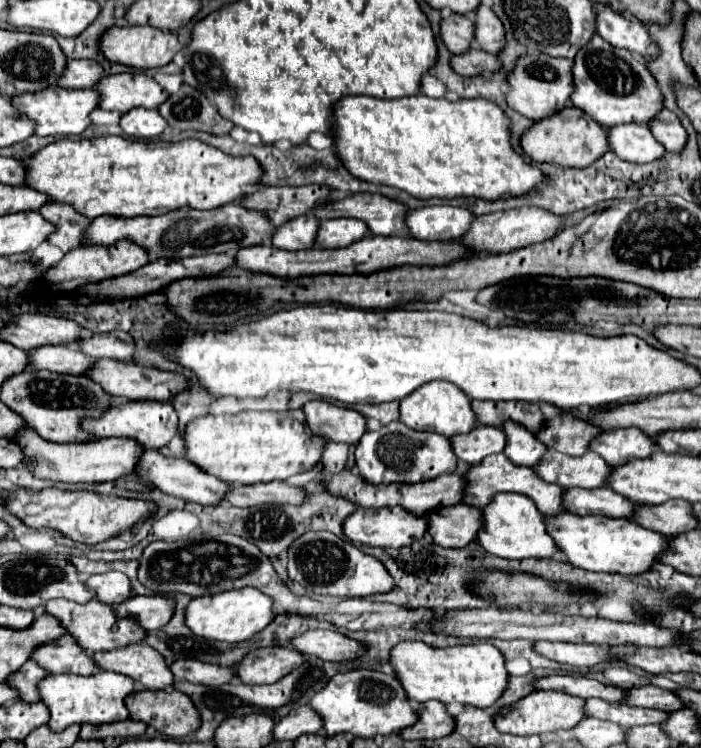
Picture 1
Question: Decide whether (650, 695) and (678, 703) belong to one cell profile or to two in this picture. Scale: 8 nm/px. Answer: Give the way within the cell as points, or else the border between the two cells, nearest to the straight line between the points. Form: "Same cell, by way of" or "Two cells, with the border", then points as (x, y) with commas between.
Same cell, by way of (663, 699)

